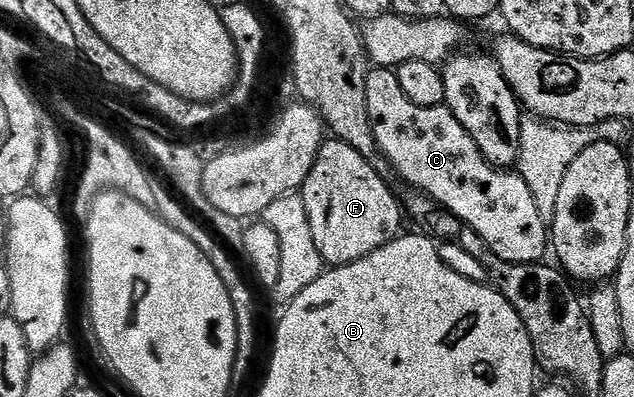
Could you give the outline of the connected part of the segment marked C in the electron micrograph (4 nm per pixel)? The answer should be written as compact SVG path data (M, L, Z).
M374 66L367 77L367 113L371 121L371 129L375 133L377 148L388 158L393 166L396 178L402 179L414 191L421 191L450 211L466 227L470 227L495 253L495 257L503 257L508 263L540 263L546 258L551 247L551 235L543 217L539 217L539 209L535 206L535 197L531 197L531 189L527 189L527 181L513 169L498 169L490 165L483 157L479 145L459 125L448 107L420 107L403 93L399 86L396 70L388 67Z

